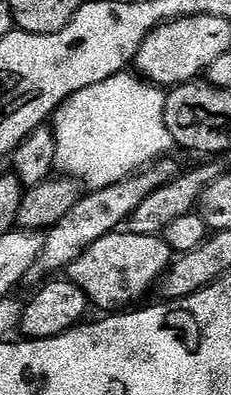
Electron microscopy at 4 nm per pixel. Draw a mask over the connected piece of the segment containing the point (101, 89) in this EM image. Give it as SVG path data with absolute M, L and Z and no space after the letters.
M128 74L115 75L106 81L98 81L98 85L90 85L74 93L56 108L55 116L51 120L50 130L52 138L56 140L55 170L88 191L106 189L167 156L171 152L168 150L173 150L170 129L166 129L164 120L165 92L156 84L145 81L139 74Z

